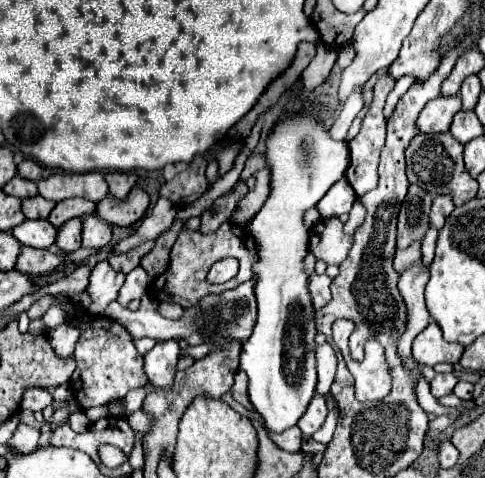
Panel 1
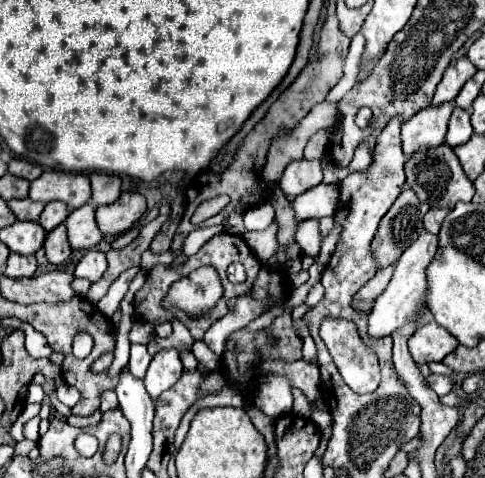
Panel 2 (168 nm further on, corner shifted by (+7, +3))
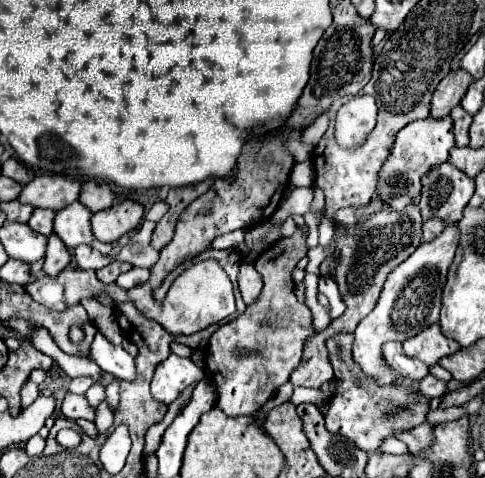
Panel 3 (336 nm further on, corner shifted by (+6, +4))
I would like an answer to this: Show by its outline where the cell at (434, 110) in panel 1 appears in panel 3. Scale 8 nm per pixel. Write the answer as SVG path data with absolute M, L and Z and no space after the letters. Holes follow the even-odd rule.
M446 116L442 120L424 118L416 120L414 124L408 124L402 128L396 136L396 144L382 164L382 170L378 174L378 186L374 192L374 198L382 200L390 210L404 210L404 206L418 202L420 190L422 190L422 176L426 176L434 166L448 160L450 150L456 146L454 134L452 134L452 118ZM396 174L396 176L392 176ZM400 174L400 176L398 176Z

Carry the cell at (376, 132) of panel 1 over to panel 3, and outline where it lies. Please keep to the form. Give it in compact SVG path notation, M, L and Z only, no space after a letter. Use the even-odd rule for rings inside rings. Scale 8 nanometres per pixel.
M354 96L336 114L334 138L343 148L362 145L376 126L376 102L372 96Z

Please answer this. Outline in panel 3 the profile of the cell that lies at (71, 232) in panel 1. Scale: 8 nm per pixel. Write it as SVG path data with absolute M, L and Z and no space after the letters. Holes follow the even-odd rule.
M48 236L48 250L44 256L44 274L46 276L58 276L70 262L70 254L68 248L62 244L62 240L58 240L58 236Z

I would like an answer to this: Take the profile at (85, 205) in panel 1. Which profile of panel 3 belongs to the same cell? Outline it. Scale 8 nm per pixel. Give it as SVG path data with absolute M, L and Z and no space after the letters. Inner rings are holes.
M38 208L32 212L30 220L28 220L28 226L38 232L38 234L52 234L52 222L54 222L54 212L50 210L44 210L44 208Z

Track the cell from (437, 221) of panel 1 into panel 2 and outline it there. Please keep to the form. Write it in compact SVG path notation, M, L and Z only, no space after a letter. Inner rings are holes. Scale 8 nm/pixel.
M439 207L429 209L429 211L425 213L425 217L423 217L425 231L429 231L429 233L439 233L441 221L443 221L443 217L445 217L447 213L449 213L449 209L439 209Z

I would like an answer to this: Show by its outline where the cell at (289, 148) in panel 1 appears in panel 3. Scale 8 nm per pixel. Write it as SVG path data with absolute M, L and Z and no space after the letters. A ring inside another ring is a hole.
M310 160L300 162L300 164L294 166L290 182L292 182L294 186L312 186L312 182L314 182L314 174L312 174L312 172L314 172L314 170L312 170L312 162L310 162Z

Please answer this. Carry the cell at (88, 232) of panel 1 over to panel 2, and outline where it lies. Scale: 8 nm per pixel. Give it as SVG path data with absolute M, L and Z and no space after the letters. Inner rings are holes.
M89 203L71 211L69 217L65 219L65 225L67 225L69 243L73 249L91 249L103 237L95 221L95 209Z

